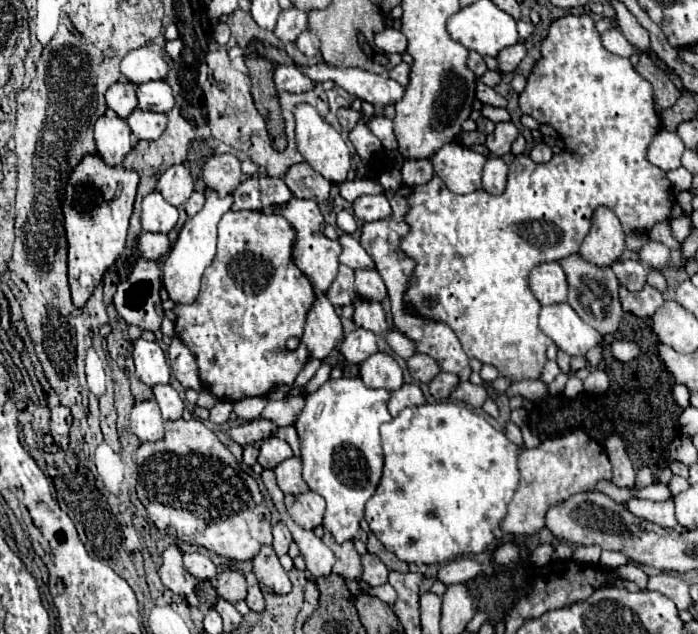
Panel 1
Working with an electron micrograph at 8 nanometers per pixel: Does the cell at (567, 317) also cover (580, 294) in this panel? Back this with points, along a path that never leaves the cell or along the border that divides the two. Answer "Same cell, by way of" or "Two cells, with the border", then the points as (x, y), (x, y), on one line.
Two cells, with the border (567, 301), (573, 307), (573, 310), (577, 311), (579, 318), (584, 323), (592, 326), (604, 337)

